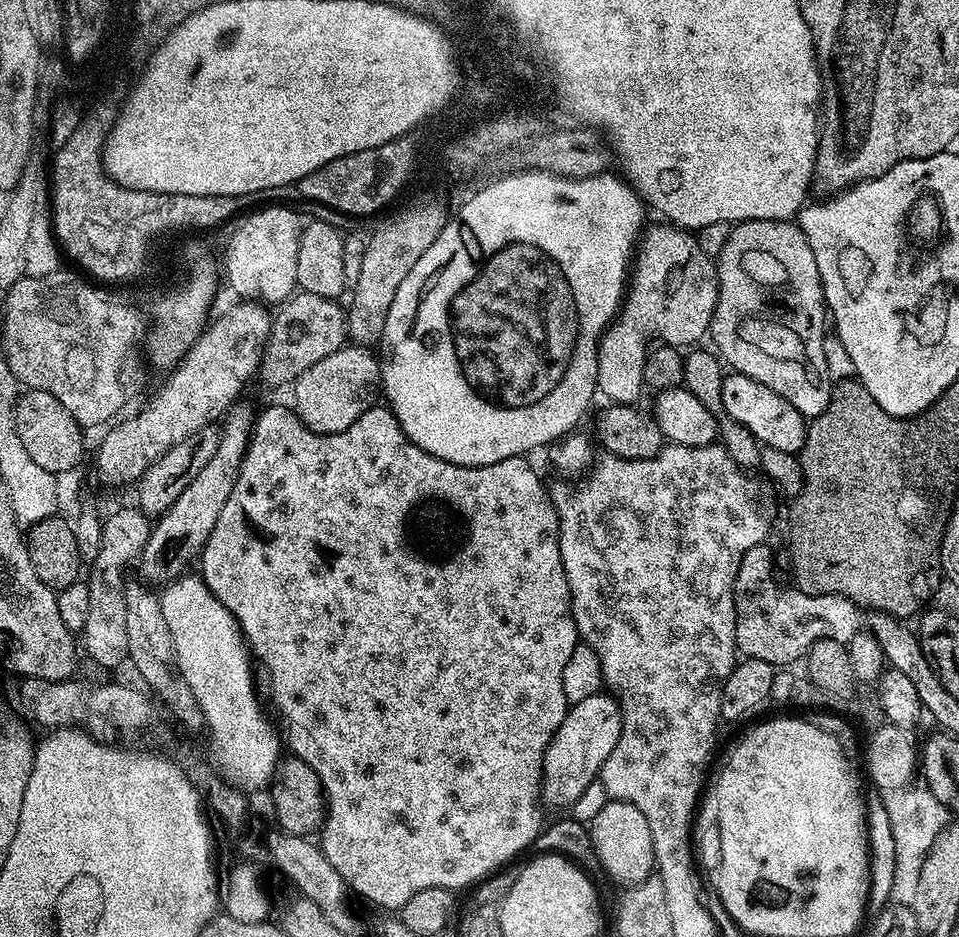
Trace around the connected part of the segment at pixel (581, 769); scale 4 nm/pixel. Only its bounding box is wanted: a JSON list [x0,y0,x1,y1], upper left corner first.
[542,692,620,808]

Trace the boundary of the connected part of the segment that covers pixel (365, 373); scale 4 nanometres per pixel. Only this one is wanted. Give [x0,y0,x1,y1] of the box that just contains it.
[294,346,381,433]

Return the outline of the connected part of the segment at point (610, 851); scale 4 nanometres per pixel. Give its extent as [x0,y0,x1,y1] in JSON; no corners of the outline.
[590,799,656,886]

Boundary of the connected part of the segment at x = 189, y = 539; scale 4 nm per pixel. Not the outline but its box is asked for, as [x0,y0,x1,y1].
[139,407,254,586]

